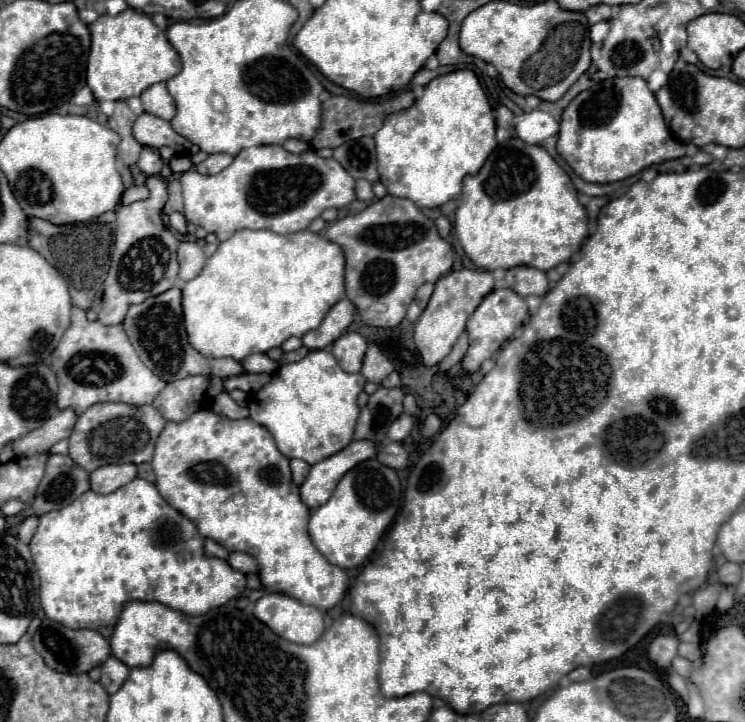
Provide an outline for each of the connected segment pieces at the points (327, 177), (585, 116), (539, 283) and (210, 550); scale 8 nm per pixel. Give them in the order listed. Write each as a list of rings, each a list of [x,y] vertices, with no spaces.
[[[260,145],[242,149],[232,165],[218,175],[200,175],[198,171],[186,171],[180,177],[184,195],[184,217],[208,233],[214,233],[218,241],[226,241],[234,231],[240,229],[270,229],[278,235],[288,235],[306,229],[324,209],[342,209],[356,199],[354,177],[336,161],[322,159],[314,151],[288,153],[280,145]]]
[[[640,77],[608,79],[604,91],[582,91],[564,109],[556,151],[572,167],[572,171],[588,183],[614,183],[642,169],[678,159],[684,145],[678,143],[662,119],[662,111]]]
[[[514,267],[506,271],[506,283],[512,291],[518,295],[546,295],[548,291],[548,279],[544,271],[538,271],[534,267]]]
[[[206,539],[204,549],[206,549],[208,555],[212,555],[212,557],[220,557],[220,559],[228,559],[228,555],[230,555],[230,553],[220,545],[220,543],[214,543],[212,539]]]

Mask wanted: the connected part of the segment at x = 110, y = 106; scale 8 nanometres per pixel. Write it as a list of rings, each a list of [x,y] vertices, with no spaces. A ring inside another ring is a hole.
[[[95,99],[88,105],[92,105],[92,103],[96,103],[98,105],[98,109],[100,109],[100,115],[98,115],[98,119],[101,122],[108,121],[112,115],[114,115],[114,111],[116,111],[116,103],[118,101],[107,101],[104,103],[98,103]]]

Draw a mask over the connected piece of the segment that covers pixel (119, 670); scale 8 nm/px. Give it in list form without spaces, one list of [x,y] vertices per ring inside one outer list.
[[[110,655],[110,659],[106,659],[106,663],[102,663],[100,669],[102,669],[100,683],[110,695],[116,693],[130,675],[130,669],[120,659],[114,659],[114,655]]]

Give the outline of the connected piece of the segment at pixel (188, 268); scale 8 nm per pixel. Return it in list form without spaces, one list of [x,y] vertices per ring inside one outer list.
[[[182,241],[178,247],[178,263],[180,263],[178,277],[182,281],[190,281],[202,271],[202,267],[206,263],[206,255],[196,241]]]

